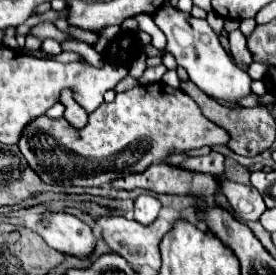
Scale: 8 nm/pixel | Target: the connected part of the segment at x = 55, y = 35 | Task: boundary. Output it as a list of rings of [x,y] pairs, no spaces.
[[[44,22],[32,27],[29,31],[30,34],[37,36],[41,40],[52,38],[62,43],[67,39],[74,39],[73,36],[60,31],[52,22]]]

